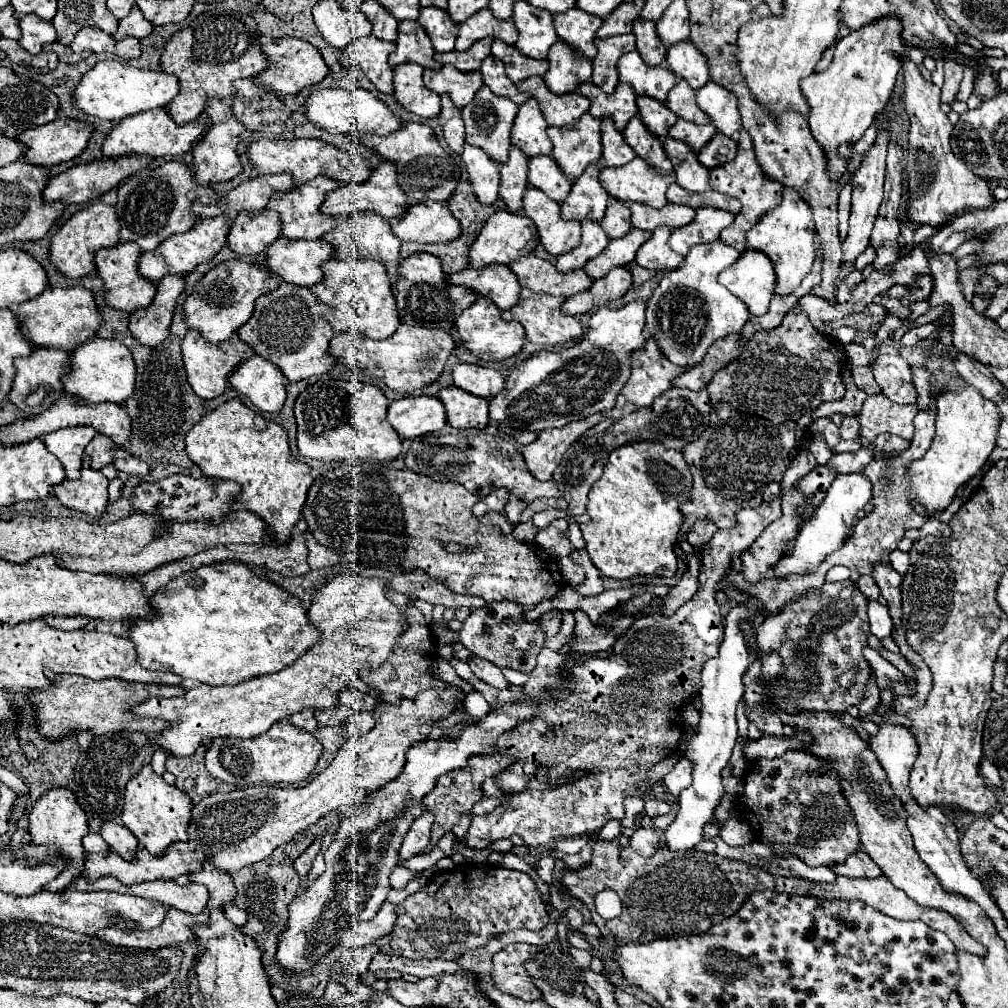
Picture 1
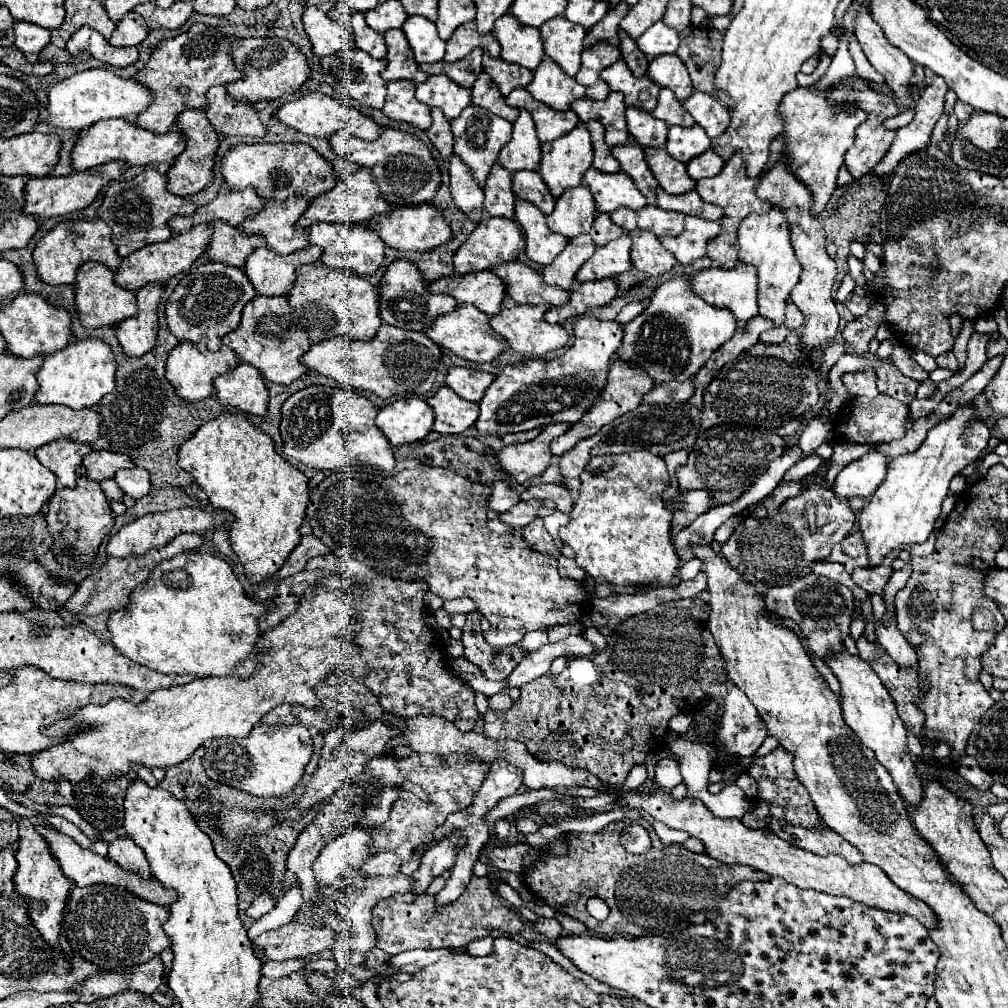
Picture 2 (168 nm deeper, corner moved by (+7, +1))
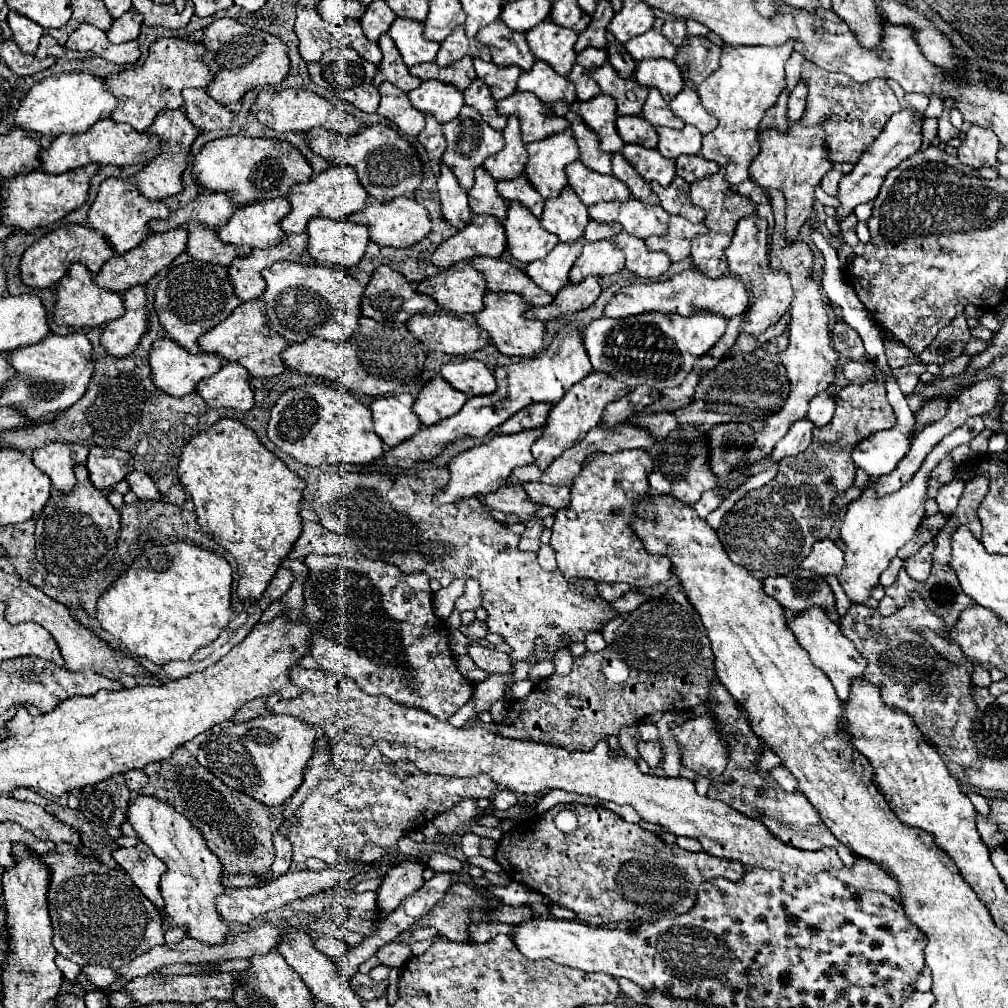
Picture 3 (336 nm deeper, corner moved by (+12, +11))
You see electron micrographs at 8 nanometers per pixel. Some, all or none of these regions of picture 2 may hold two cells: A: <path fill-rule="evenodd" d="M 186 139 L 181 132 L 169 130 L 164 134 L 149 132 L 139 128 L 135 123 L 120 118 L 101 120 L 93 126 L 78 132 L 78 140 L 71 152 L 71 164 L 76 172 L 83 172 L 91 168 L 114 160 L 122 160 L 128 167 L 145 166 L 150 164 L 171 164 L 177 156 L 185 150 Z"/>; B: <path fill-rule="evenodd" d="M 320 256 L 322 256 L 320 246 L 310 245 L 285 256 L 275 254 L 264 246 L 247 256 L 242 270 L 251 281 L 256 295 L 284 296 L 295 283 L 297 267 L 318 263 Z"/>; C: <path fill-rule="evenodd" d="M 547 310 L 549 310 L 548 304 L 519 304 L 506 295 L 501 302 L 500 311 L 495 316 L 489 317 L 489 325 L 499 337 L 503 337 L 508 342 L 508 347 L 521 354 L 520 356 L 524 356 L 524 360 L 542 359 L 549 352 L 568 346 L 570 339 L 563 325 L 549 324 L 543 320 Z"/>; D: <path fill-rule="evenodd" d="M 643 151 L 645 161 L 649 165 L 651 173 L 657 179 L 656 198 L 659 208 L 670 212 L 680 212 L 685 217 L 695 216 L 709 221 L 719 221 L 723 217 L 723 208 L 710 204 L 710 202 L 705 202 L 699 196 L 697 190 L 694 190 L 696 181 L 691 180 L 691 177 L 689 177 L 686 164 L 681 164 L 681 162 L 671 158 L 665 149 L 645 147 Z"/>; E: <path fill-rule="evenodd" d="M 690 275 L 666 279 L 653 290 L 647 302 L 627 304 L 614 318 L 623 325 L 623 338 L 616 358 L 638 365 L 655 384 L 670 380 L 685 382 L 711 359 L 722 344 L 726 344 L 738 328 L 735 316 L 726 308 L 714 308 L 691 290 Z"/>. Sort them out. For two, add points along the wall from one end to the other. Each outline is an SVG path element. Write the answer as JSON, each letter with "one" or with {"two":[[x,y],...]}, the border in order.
{"A":"one","B":"one","C":"one","D":{"two":[[658,187],[660,186],[672,194],[679,194],[690,189],[693,190]]},"E":{"two":[[647,302],[640,313],[623,325]]}}

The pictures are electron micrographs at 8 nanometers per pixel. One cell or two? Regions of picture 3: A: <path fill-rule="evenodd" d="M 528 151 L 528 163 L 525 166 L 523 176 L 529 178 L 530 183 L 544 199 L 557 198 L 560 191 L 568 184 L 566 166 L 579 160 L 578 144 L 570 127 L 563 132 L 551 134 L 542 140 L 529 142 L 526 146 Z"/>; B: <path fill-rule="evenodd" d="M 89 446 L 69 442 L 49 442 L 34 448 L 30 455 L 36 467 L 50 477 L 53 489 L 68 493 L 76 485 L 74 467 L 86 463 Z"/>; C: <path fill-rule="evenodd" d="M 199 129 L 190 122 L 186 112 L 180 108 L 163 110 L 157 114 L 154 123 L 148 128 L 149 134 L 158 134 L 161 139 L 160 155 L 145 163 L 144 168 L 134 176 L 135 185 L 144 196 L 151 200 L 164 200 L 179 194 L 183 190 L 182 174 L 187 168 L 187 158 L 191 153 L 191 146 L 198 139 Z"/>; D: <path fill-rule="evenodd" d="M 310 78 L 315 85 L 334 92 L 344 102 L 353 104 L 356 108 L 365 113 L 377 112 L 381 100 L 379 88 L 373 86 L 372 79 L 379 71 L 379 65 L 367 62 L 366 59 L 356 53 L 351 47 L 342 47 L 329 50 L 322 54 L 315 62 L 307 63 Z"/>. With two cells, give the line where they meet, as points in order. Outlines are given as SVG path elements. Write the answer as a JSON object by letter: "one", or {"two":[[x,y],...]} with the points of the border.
{"A":"one","B":"one","C":"one","D":"one"}

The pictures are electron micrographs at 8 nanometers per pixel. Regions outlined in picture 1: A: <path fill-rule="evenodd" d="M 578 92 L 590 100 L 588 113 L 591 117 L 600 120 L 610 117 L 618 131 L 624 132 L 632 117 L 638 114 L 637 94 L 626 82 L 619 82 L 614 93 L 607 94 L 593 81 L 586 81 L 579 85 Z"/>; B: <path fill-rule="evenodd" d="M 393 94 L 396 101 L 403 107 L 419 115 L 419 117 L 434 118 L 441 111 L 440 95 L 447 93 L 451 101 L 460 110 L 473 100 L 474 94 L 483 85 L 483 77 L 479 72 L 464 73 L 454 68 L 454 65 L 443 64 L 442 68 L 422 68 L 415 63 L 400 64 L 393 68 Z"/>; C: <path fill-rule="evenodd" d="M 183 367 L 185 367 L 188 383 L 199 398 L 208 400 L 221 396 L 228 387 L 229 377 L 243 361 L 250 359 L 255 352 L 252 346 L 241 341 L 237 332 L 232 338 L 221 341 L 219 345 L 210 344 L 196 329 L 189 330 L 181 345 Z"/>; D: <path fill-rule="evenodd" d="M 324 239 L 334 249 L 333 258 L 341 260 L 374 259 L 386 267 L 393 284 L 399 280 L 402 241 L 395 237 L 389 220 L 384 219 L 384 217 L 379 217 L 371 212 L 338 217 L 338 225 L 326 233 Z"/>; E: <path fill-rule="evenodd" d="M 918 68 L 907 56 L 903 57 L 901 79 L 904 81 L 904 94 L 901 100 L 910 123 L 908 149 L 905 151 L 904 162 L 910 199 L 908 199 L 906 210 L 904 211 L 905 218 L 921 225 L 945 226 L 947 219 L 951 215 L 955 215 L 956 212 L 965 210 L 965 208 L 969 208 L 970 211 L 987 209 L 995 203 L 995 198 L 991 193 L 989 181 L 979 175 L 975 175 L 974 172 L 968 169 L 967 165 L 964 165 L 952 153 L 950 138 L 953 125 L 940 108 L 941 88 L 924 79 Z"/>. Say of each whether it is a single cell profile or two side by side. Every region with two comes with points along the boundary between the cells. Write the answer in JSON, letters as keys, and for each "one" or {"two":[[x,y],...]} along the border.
{"A":"one","B":{"two":[[424,68],[422,71],[422,82],[431,91],[439,95]]},"C":"one","D":"one","E":"one"}

